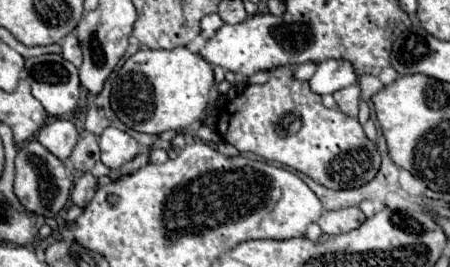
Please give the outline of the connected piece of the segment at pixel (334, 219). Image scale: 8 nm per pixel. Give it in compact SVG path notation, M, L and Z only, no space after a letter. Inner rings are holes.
M347 207L347 209L323 213L317 223L325 233L337 235L337 233L345 233L359 227L363 221L365 221L365 215L361 213L359 207Z

